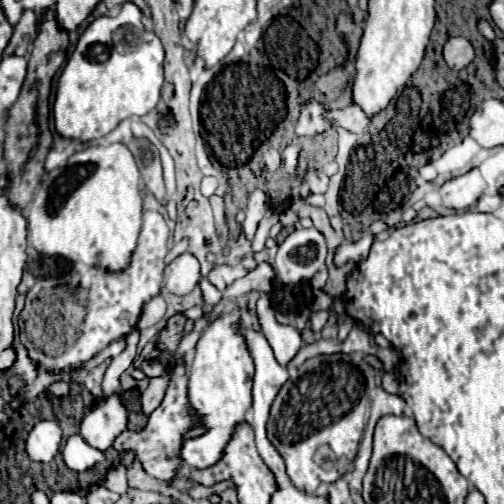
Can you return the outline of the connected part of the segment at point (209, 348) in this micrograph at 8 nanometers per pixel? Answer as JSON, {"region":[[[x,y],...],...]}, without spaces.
{"region":[[[241,311],[221,315],[209,325],[195,349],[195,359],[189,369],[189,407],[199,417],[199,425],[205,429],[203,435],[185,439],[181,445],[181,461],[189,469],[213,467],[225,455],[225,445],[231,441],[235,427],[245,421],[245,413],[251,407],[251,385],[253,385],[253,359],[247,351],[243,337],[237,333]]]}

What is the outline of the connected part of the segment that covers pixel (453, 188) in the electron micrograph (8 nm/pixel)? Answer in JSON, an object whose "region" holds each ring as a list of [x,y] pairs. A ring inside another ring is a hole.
{"region":[[[471,169],[469,173],[447,181],[439,189],[439,195],[441,195],[445,207],[455,209],[455,211],[465,211],[477,203],[477,199],[483,195],[485,187],[487,187],[487,183],[483,181],[479,169]]]}

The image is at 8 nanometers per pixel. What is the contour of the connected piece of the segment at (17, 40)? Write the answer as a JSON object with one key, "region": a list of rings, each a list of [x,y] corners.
{"region":[[[25,11],[21,21],[15,25],[13,29],[13,37],[5,49],[5,55],[19,55],[19,57],[27,57],[29,49],[37,37],[37,25],[39,19],[33,11]]]}

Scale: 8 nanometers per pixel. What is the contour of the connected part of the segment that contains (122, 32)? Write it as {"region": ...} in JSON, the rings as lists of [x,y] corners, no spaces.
{"region":[[[127,1],[121,5],[117,15],[101,15],[81,33],[77,47],[69,57],[57,85],[53,117],[59,135],[79,141],[97,141],[113,131],[123,119],[133,115],[141,117],[155,109],[159,91],[163,87],[163,45],[153,31],[147,31],[143,27],[141,19],[143,11],[135,3]]]}

